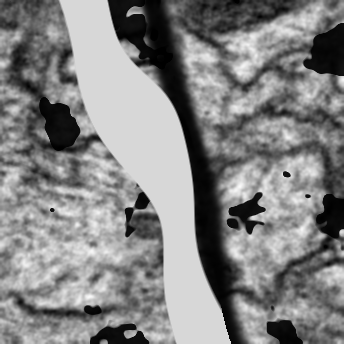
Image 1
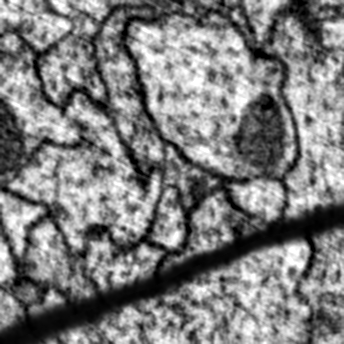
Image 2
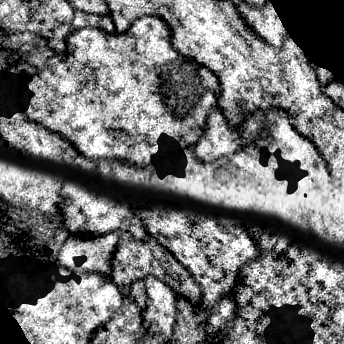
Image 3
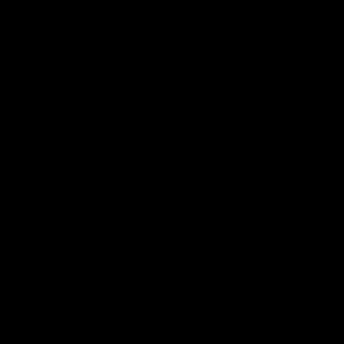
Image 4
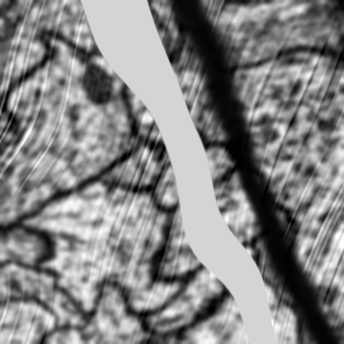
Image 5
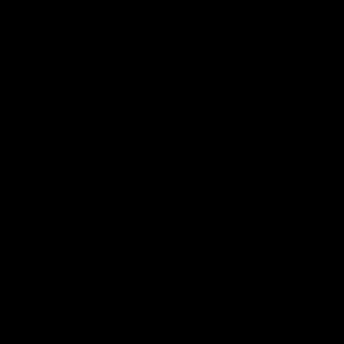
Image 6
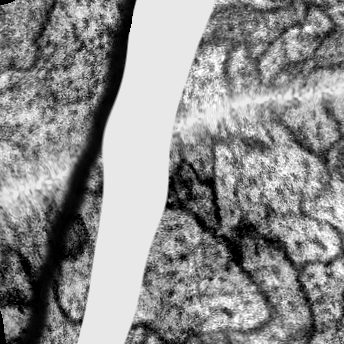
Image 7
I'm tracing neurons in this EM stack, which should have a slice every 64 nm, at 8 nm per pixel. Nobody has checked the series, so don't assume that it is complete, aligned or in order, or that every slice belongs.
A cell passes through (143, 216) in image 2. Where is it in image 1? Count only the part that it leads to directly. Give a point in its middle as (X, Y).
(201, 98)

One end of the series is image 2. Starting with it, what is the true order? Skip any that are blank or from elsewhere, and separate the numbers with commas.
2, 1, 3, 7, 5

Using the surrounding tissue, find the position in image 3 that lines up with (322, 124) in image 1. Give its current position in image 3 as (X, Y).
(0, 131)

